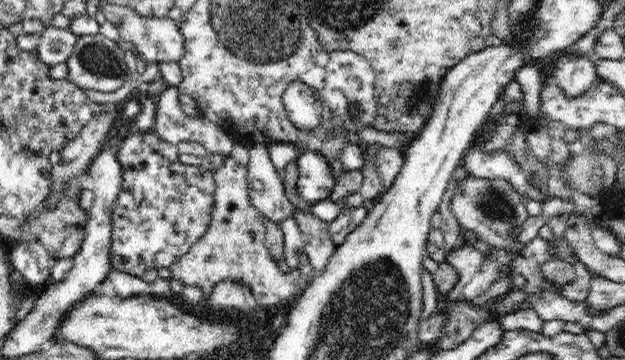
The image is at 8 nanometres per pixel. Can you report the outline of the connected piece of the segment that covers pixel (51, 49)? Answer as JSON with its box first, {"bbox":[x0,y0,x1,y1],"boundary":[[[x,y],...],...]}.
{"bbox":[36,27,80,65],"boundary":[[[49,27],[39,35],[40,42],[36,46],[38,59],[46,65],[66,62],[72,54],[80,35],[72,33],[70,29]]]}

